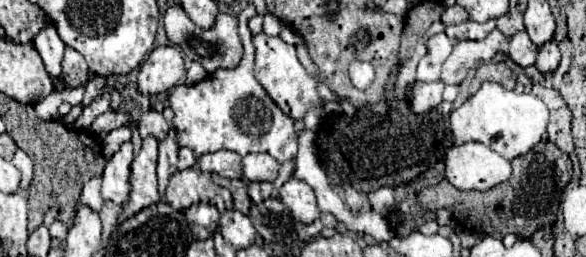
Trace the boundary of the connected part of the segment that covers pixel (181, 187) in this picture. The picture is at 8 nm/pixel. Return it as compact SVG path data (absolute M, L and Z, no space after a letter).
M195 168L175 172L167 186L167 202L175 210L185 210L191 204L204 202L216 206L220 213L225 212L229 205L224 200L224 192L227 190L210 182L201 174Z

